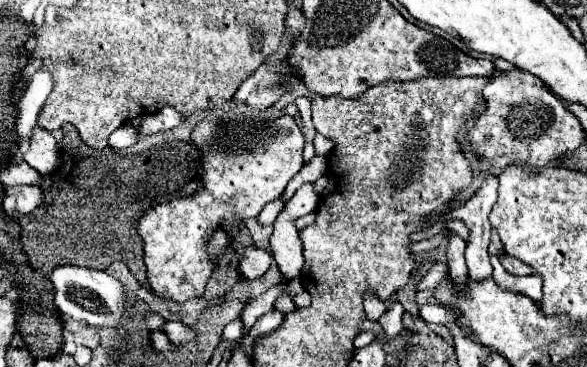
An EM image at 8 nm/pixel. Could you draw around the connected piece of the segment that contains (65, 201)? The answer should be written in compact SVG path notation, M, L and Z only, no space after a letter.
M64 126L64 140L60 144L60 162L62 160L77 160L76 164L60 164L50 174L50 188L44 192L44 200L40 206L30 214L18 214L18 226L20 226L20 246L22 254L26 258L26 268L38 270L42 276L50 276L56 266L62 264L74 264L94 270L106 270L114 260L124 262L130 272L136 276L136 280L152 292L148 280L146 280L146 266L144 266L144 252L142 252L142 240L136 232L136 218L144 214L146 210L170 202L174 196L186 196L192 194L196 184L196 160L180 158L178 148L154 148L146 154L123 158L124 154L114 152L110 146L104 150L94 150L78 138L78 130L74 126Z

